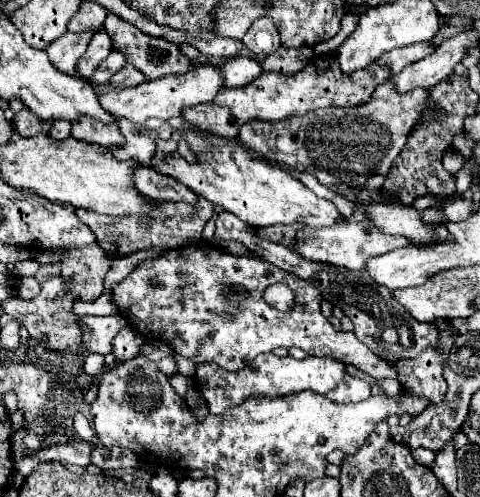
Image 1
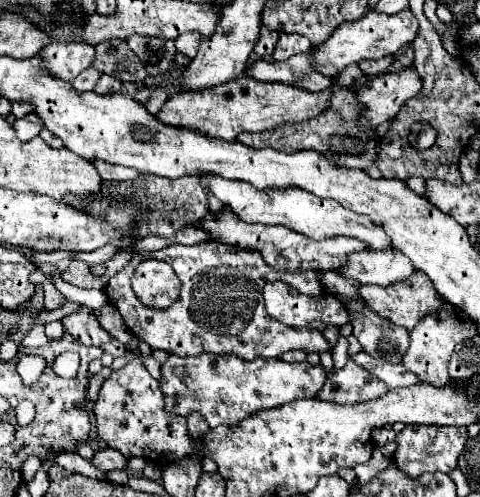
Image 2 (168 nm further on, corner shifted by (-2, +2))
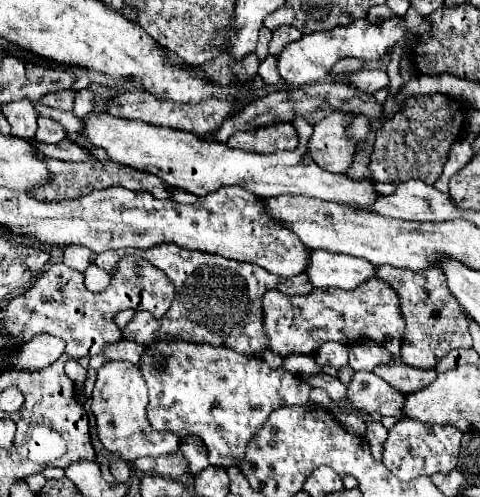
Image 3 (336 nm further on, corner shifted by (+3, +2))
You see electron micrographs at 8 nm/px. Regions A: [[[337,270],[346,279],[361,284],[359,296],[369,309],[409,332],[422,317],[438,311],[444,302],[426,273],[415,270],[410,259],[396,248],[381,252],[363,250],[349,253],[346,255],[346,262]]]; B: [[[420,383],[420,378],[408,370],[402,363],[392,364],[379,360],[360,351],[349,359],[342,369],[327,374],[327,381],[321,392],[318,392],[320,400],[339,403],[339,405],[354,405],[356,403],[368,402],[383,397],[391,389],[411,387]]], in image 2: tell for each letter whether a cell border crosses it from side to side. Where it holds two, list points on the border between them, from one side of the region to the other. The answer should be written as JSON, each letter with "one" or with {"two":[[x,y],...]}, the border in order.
{"A":{"two":[[415,271],[403,280],[398,280],[385,286],[378,284],[361,285]]},"B":{"two":[[350,359],[361,364],[390,390]]}}

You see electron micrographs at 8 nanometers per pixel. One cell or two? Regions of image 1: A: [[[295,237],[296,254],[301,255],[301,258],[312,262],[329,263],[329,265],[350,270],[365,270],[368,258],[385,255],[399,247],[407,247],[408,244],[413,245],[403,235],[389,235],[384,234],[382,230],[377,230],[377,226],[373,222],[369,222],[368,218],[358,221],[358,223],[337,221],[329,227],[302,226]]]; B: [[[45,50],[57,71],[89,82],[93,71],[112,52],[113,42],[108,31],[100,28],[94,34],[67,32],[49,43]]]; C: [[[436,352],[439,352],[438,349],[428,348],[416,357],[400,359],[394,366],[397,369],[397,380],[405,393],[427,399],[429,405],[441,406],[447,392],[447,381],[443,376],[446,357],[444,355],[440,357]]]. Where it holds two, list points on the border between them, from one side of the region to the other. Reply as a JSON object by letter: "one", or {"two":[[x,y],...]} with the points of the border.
{"A":"one","B":{"two":[[93,34],[76,62],[76,71],[81,76],[89,79]]},"C":"one"}

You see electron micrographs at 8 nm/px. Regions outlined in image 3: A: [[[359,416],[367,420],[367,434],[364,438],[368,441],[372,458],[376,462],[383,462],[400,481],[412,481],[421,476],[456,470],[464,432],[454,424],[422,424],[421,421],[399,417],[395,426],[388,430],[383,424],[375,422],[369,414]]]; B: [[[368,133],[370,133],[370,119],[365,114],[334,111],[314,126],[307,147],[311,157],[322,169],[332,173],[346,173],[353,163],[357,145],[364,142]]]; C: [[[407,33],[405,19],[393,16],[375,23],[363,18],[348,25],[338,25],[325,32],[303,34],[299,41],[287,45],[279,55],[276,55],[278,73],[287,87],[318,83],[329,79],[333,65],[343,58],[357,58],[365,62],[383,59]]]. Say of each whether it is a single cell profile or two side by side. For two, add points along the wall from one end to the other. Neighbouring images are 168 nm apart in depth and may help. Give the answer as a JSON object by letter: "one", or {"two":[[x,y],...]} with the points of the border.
{"A":{"two":[[388,430],[382,444],[382,461]]},"B":{"two":[[356,114],[352,119],[347,134],[357,144]]},"C":"one"}

